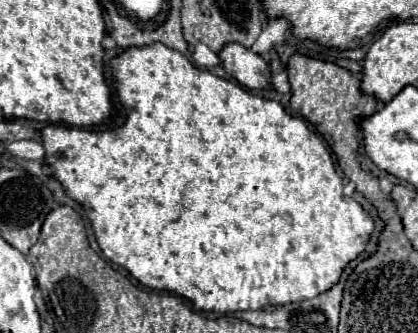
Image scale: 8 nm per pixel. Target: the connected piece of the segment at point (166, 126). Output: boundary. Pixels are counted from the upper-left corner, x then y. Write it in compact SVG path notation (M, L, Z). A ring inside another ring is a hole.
M153 43L147 47L131 47L117 55L111 61L115 87L119 93L119 101L127 111L127 121L123 127L115 131L85 131L77 127L45 127L41 131L45 161L55 171L55 177L65 187L67 195L83 205L95 239L103 251L103 255L127 269L141 285L177 293L193 303L199 311L215 311L215 313L235 313L235 311L257 311L267 305L281 307L305 299L313 299L325 289L331 289L339 283L343 269L355 261L367 247L371 233L375 229L375 221L371 215L353 199L343 193L343 179L337 175L333 159L325 149L323 141L313 133L301 117L291 117L285 113L281 103L261 99L253 95L241 85L221 79L209 71L197 69L183 53L165 47L163 43Z

